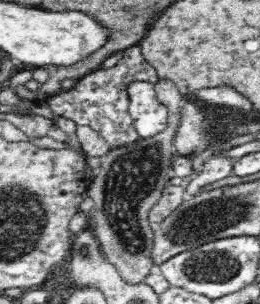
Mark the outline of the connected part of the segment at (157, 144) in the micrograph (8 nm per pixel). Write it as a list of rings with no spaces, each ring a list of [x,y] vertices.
[[[160,79],[154,86],[157,100],[168,108],[168,125],[165,130],[154,137],[140,138],[137,142],[112,148],[101,158],[101,165],[96,170],[96,177],[91,180],[86,190],[86,195],[92,198],[94,202],[94,211],[92,212],[93,227],[91,230],[101,245],[101,251],[103,251],[105,259],[116,267],[122,280],[125,280],[128,284],[144,283],[154,265],[153,259],[151,259],[154,224],[149,222],[148,216],[151,208],[161,198],[161,194],[163,194],[164,188],[169,184],[169,180],[175,176],[175,171],[171,169],[171,162],[178,155],[174,145],[174,136],[180,121],[181,107],[187,99],[187,96],[179,90],[175,82]]]

